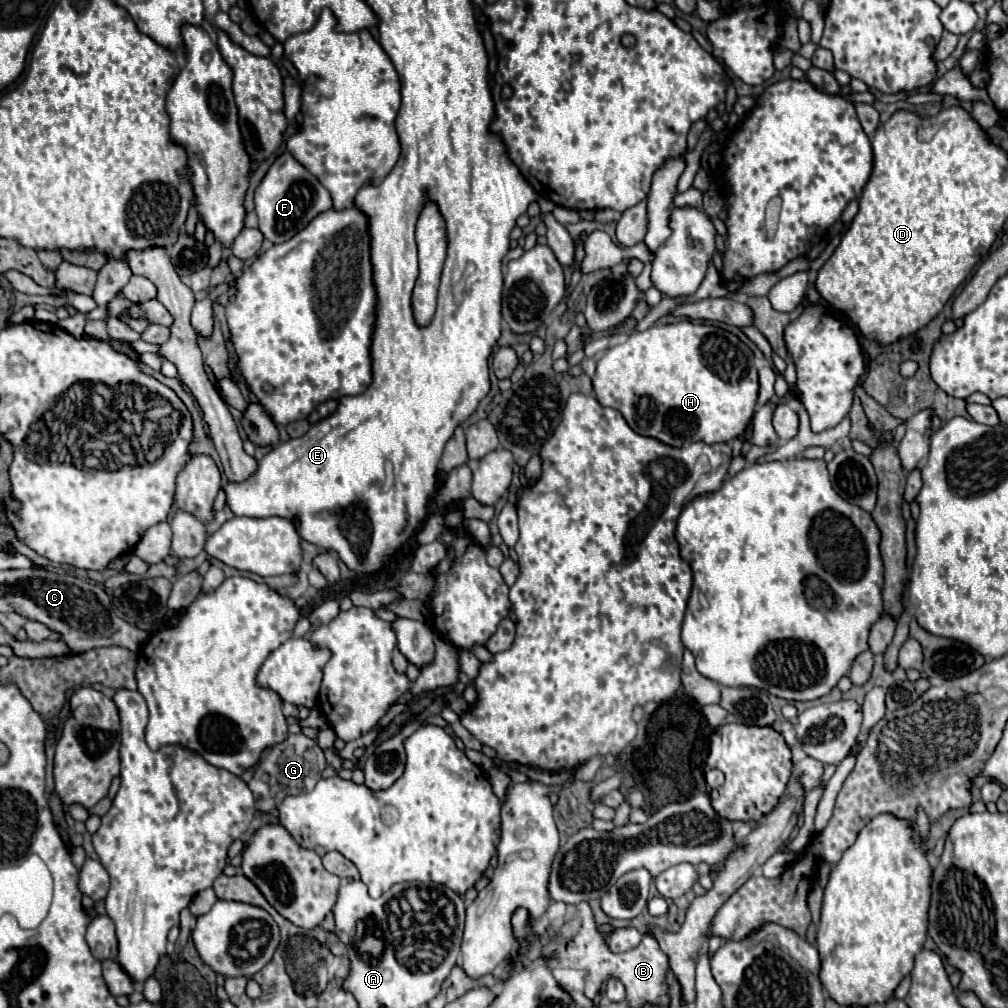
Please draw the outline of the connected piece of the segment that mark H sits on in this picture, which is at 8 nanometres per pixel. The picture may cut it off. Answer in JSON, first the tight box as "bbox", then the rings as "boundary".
{"bbox":[593,321,759,447],"boundary":[[[691,321],[653,325],[651,329],[633,333],[627,341],[609,347],[597,361],[593,389],[597,401],[605,407],[617,409],[635,433],[653,437],[669,447],[689,447],[697,441],[713,445],[741,437],[753,419],[759,397],[759,381],[751,349],[729,331]]]}

